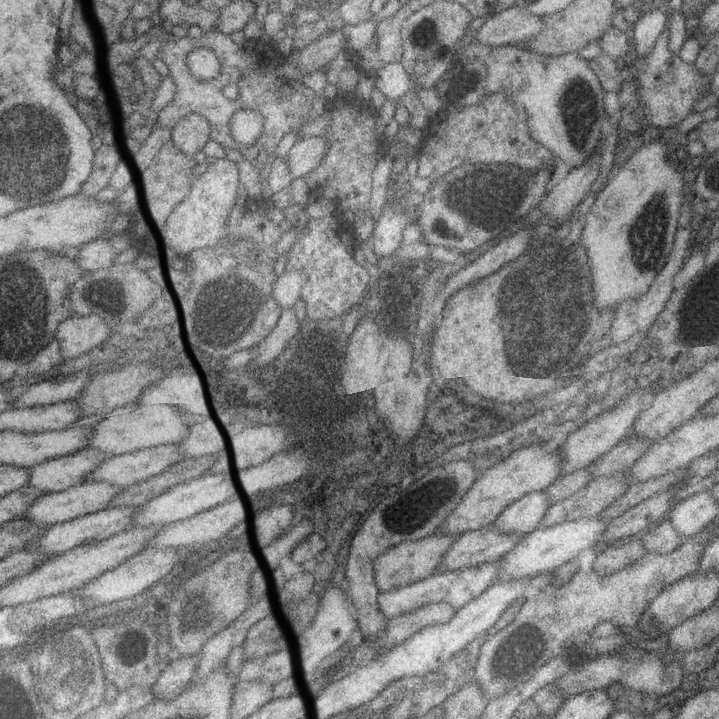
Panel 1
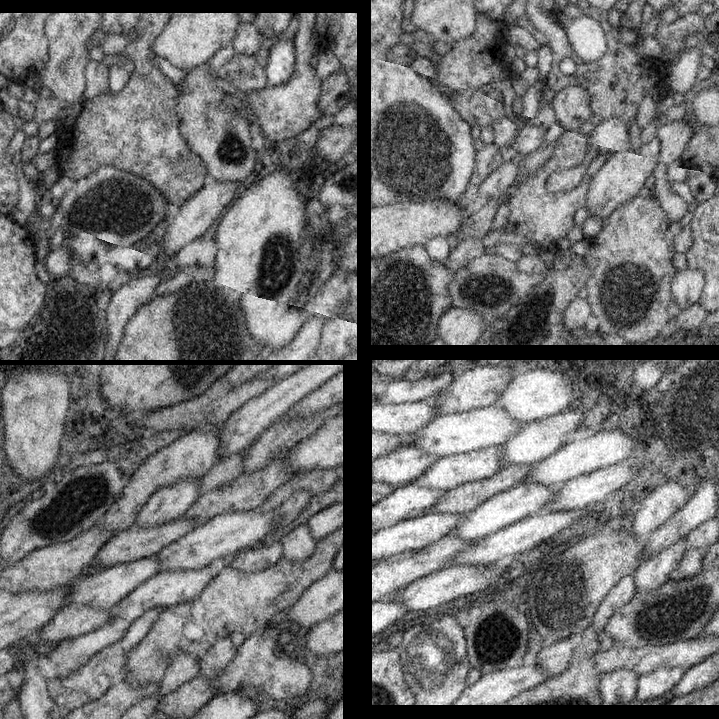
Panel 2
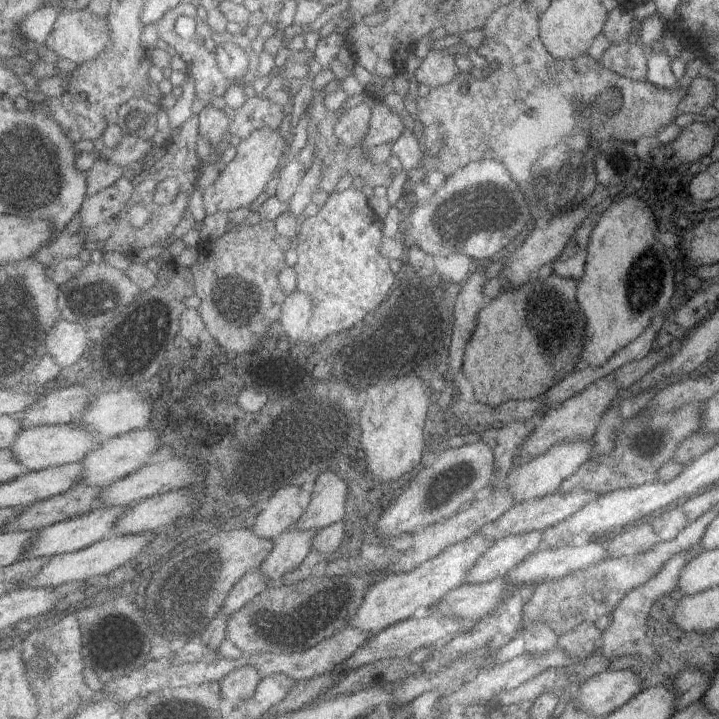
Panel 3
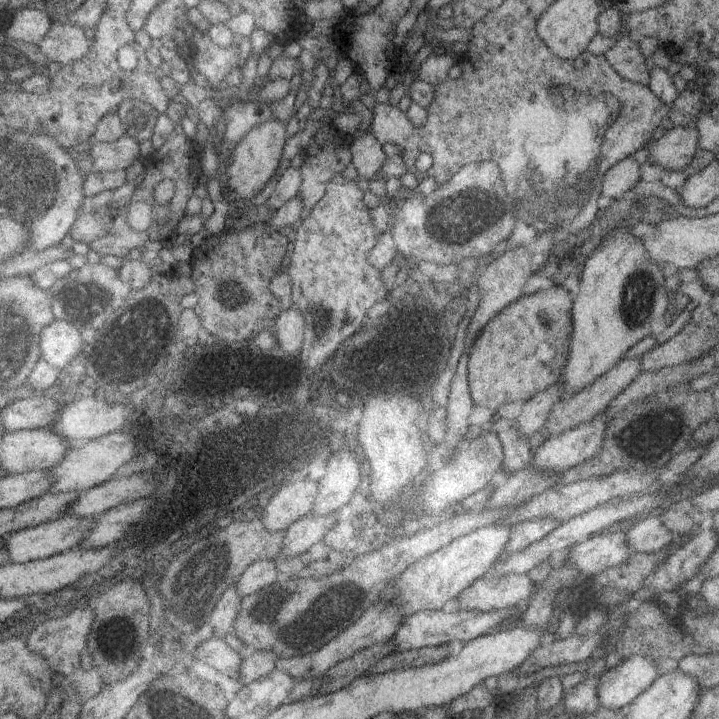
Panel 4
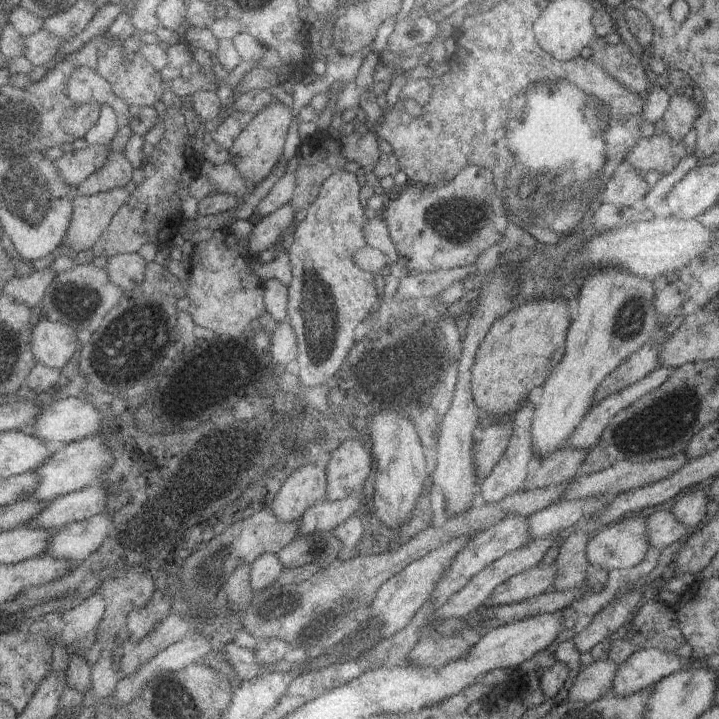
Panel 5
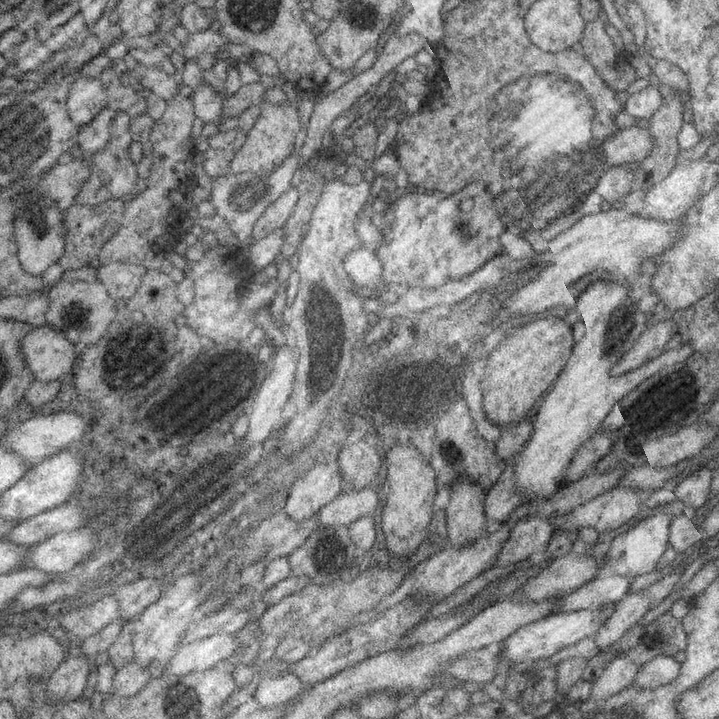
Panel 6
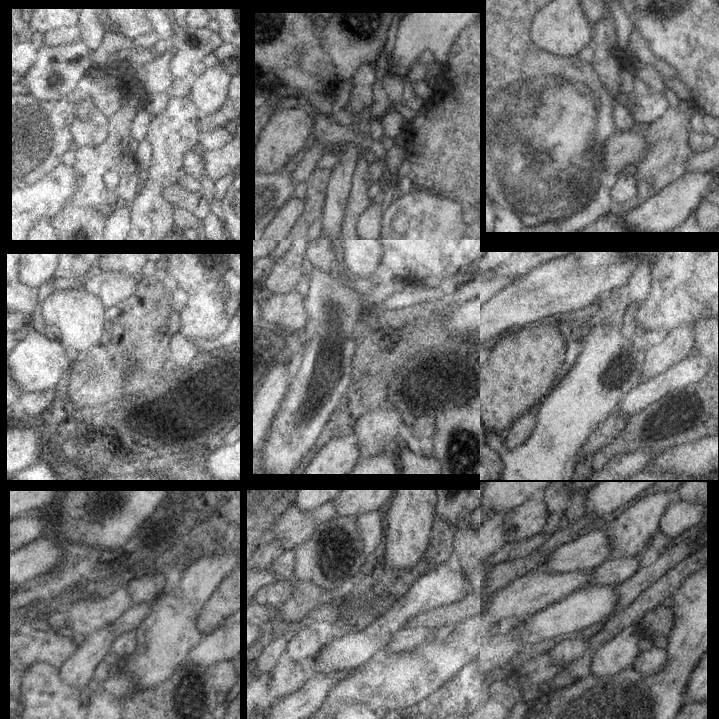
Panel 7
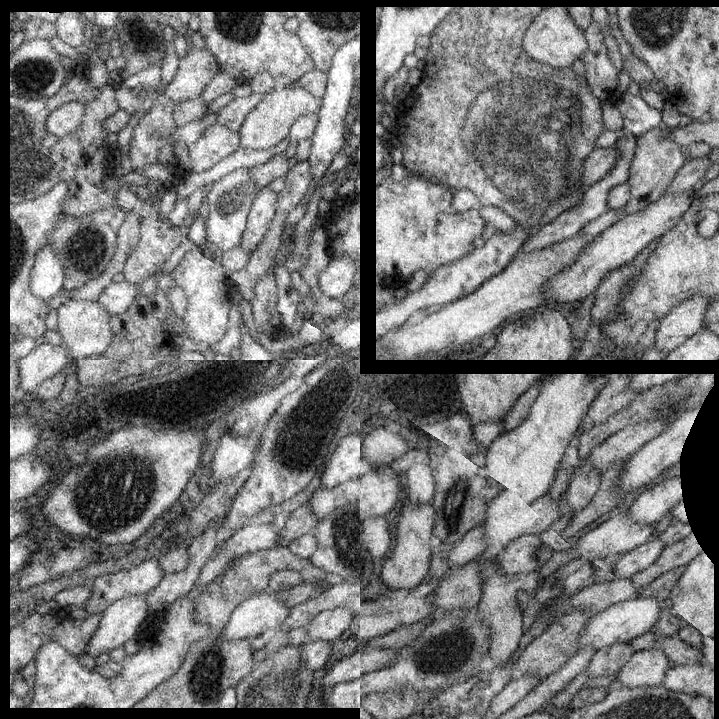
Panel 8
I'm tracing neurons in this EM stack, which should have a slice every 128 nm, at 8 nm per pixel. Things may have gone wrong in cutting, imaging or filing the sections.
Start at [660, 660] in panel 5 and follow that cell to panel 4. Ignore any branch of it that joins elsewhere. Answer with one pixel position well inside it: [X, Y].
[620, 687]

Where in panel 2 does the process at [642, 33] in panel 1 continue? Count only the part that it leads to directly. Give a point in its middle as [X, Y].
[280, 67]

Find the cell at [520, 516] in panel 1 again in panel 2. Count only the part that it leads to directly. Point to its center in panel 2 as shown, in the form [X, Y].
[171, 504]

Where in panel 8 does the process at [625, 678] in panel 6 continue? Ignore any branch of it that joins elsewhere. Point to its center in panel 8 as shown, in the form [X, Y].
[648, 669]

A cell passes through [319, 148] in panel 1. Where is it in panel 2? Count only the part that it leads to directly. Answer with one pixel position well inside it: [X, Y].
[674, 137]

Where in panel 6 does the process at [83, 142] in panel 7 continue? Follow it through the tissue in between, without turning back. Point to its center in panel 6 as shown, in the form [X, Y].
[96, 135]

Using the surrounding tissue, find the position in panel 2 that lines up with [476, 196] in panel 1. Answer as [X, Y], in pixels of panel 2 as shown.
[119, 199]

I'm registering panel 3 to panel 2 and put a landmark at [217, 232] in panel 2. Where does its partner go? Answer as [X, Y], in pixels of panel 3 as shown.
[595, 225]

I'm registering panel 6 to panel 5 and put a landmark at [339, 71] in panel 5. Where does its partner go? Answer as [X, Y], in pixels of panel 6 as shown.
[344, 80]

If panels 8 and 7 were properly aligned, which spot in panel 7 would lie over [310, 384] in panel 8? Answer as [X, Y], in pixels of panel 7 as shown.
[299, 380]

